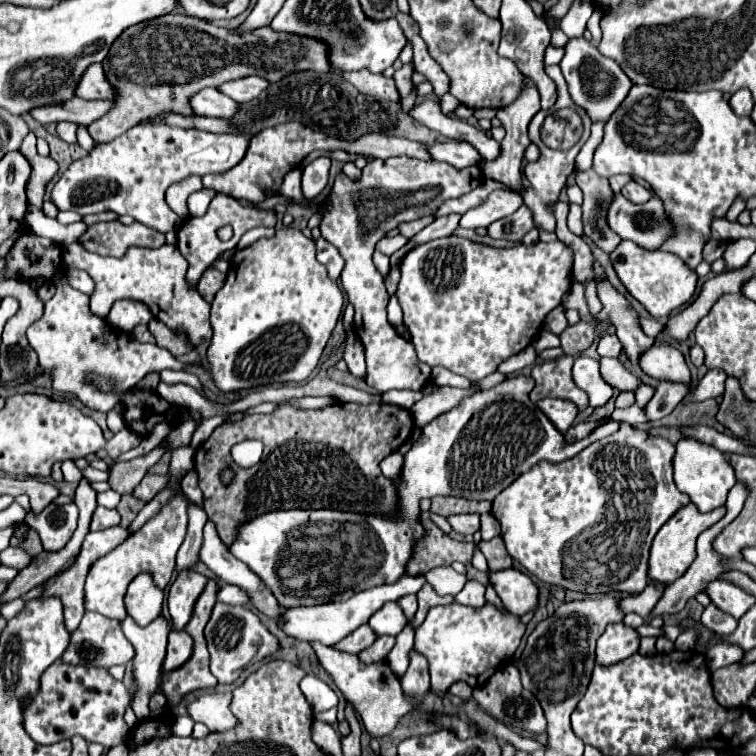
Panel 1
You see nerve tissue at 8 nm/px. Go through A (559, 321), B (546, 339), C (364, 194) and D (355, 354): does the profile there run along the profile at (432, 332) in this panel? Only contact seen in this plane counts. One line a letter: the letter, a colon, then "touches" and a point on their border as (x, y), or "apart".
A: touches (547, 314)
B: touches (536, 335)
C: touches (417, 355)
D: apart

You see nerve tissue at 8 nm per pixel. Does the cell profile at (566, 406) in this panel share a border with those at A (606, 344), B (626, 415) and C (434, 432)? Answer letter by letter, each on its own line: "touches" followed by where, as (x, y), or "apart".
A: apart
B: apart
C: touches (549, 419)

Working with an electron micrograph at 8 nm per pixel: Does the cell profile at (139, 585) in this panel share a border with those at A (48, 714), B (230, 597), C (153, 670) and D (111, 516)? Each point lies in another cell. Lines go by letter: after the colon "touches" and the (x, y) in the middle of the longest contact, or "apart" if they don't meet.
A: apart
B: apart
C: touches (138, 624)
D: apart

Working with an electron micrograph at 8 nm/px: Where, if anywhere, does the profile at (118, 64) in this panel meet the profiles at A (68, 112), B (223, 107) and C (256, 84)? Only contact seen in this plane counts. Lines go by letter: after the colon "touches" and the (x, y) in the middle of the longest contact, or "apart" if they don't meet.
A: touches (103, 115)
B: touches (194, 94)
C: touches (245, 77)

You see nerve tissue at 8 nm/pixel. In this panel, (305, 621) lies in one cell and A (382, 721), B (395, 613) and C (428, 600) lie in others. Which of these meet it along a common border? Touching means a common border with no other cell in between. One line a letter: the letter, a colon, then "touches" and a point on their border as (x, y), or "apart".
A: touches (323, 644)
B: touches (379, 607)
C: touches (420, 588)

